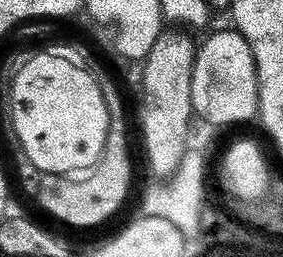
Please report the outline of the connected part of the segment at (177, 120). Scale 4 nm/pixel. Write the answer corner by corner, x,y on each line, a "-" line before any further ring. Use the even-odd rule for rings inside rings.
164,29
142,61
142,137
151,169
164,179
177,171
185,153
186,125
194,114
191,81
196,43
187,32

